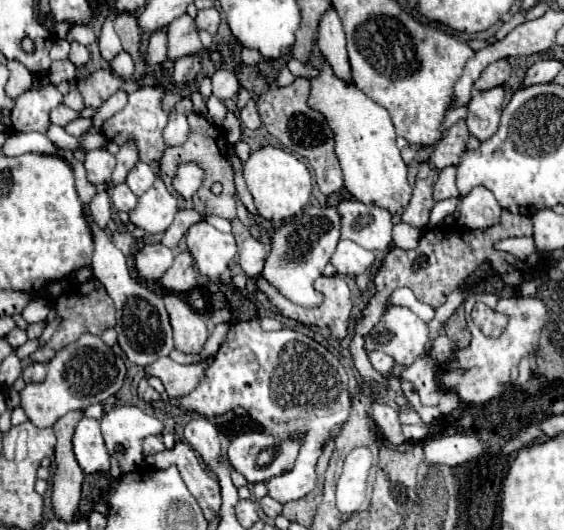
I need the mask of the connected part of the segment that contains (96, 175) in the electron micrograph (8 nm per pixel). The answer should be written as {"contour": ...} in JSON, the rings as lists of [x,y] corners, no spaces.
{"contour":[[[107,149],[87,151],[85,169],[87,169],[87,179],[93,185],[103,183],[103,181],[111,181],[111,173],[115,169],[115,155],[111,155]]]}

